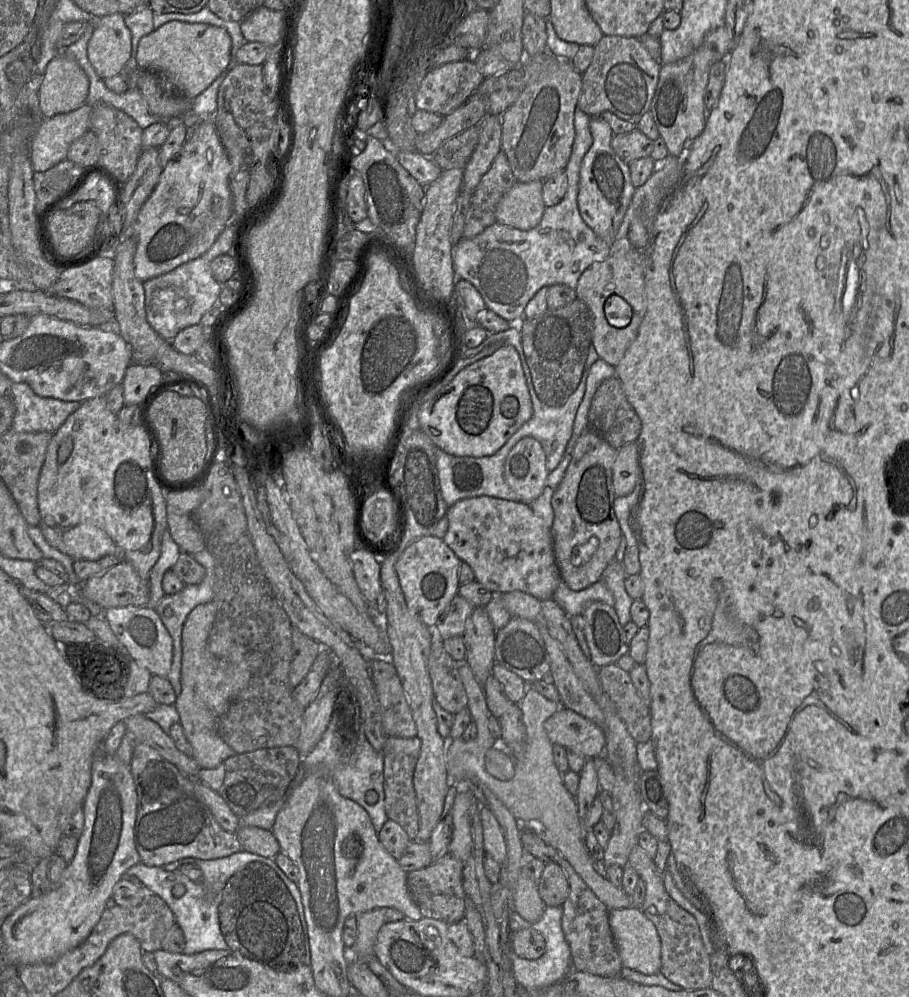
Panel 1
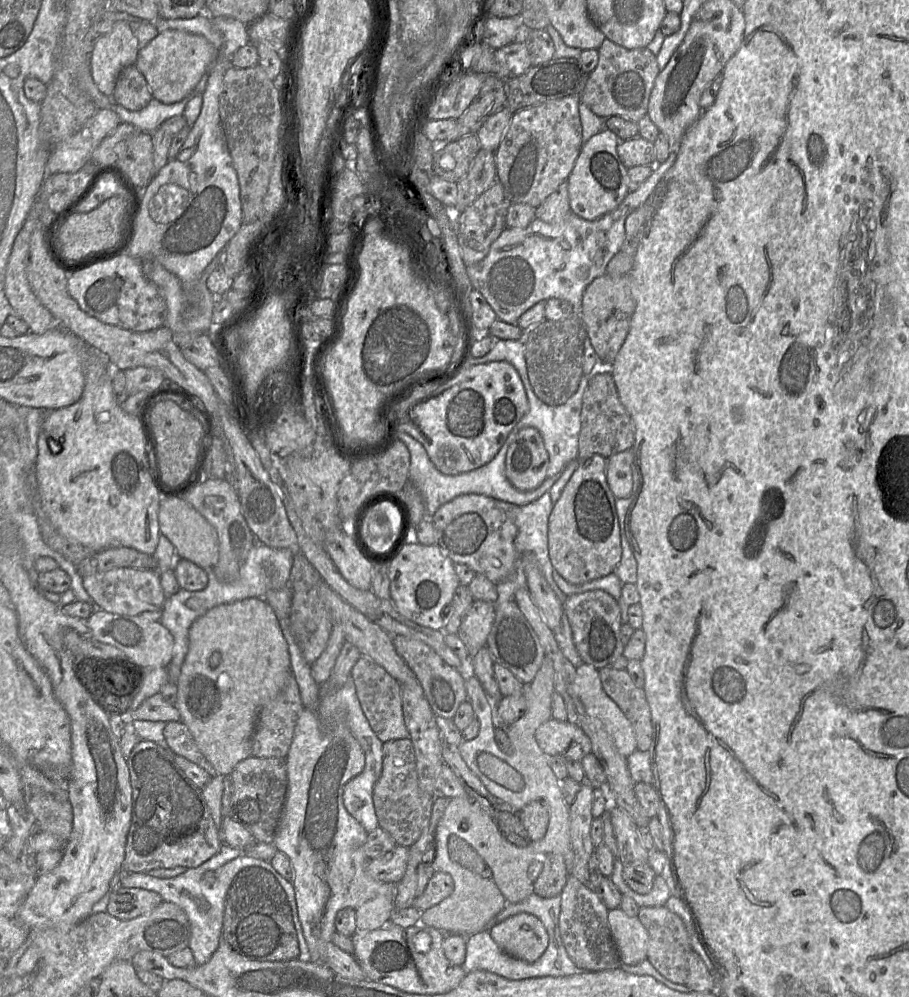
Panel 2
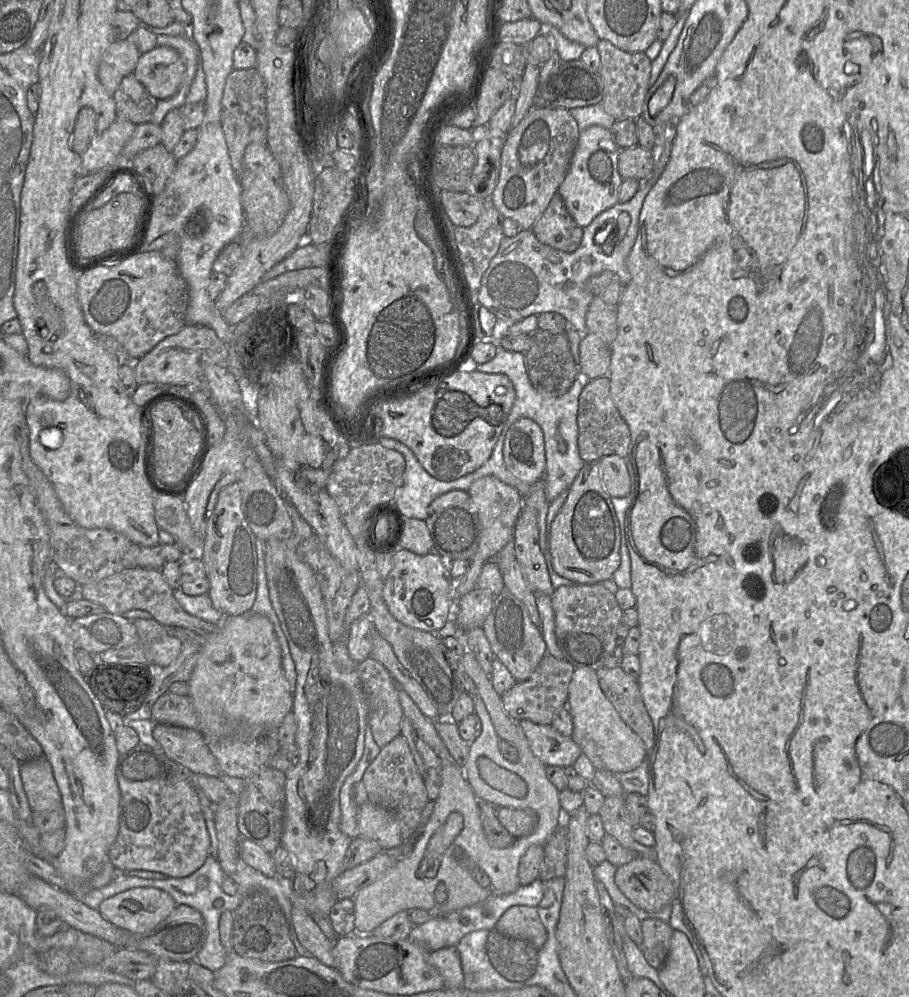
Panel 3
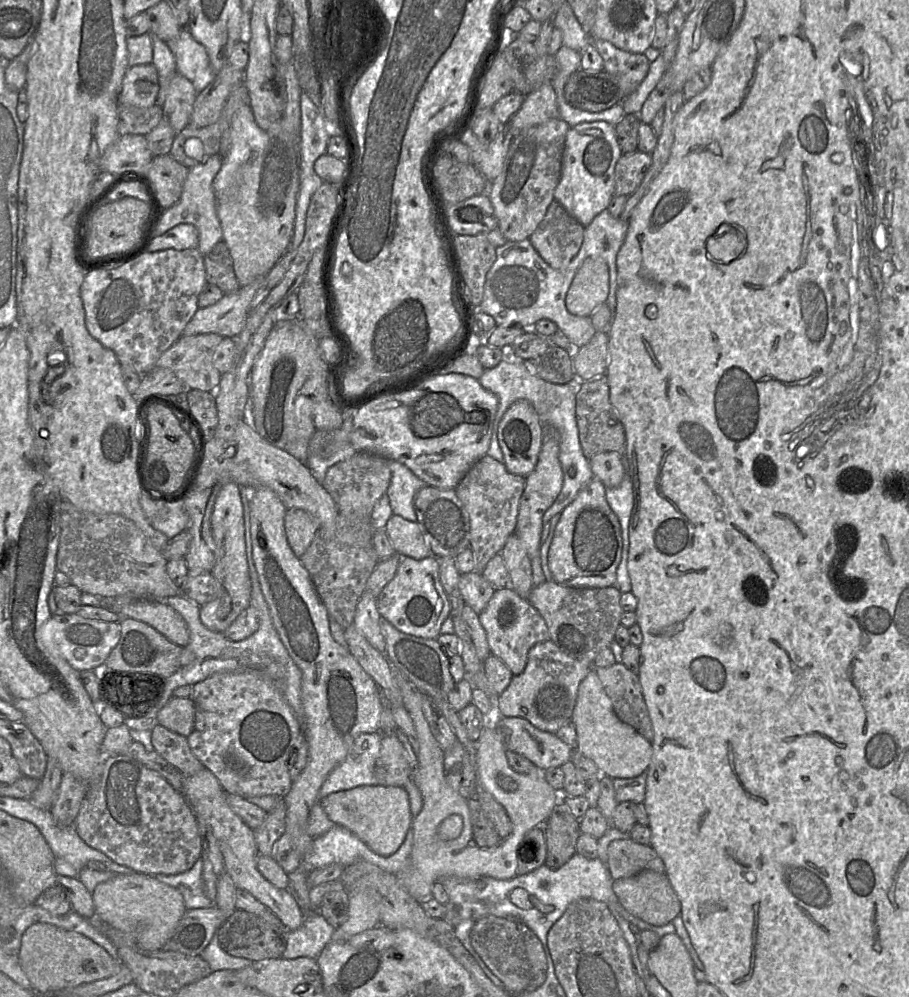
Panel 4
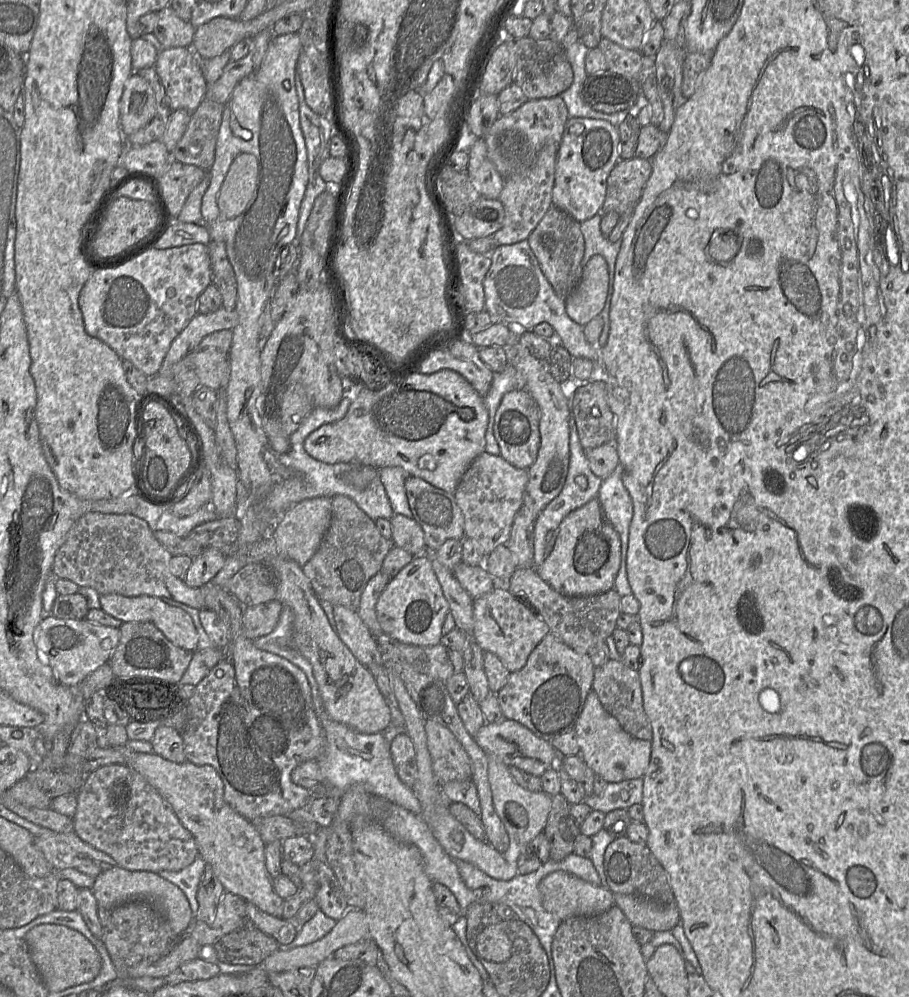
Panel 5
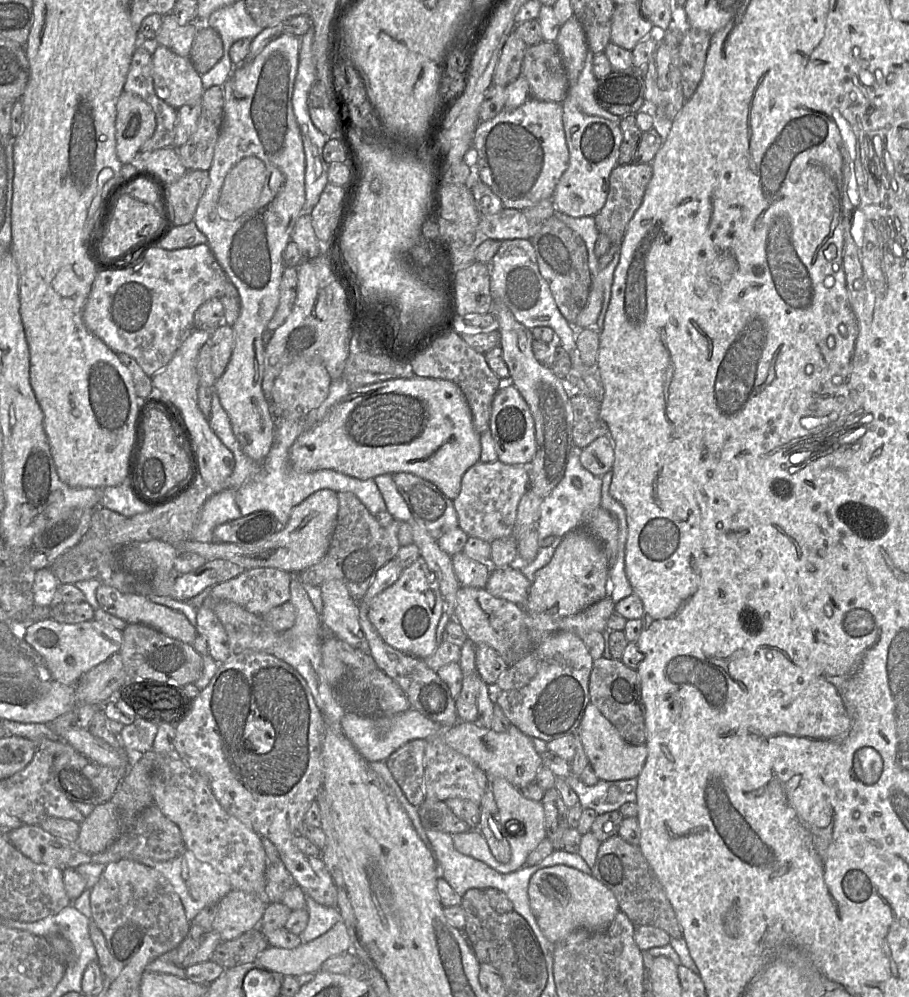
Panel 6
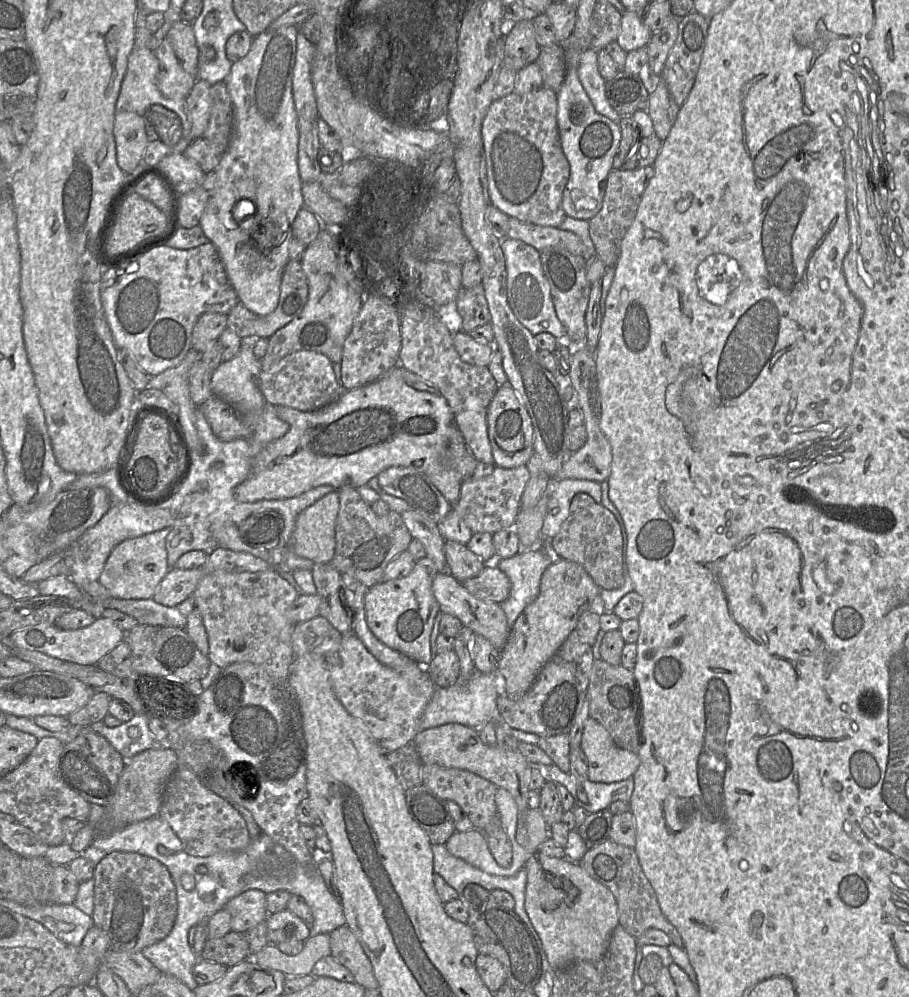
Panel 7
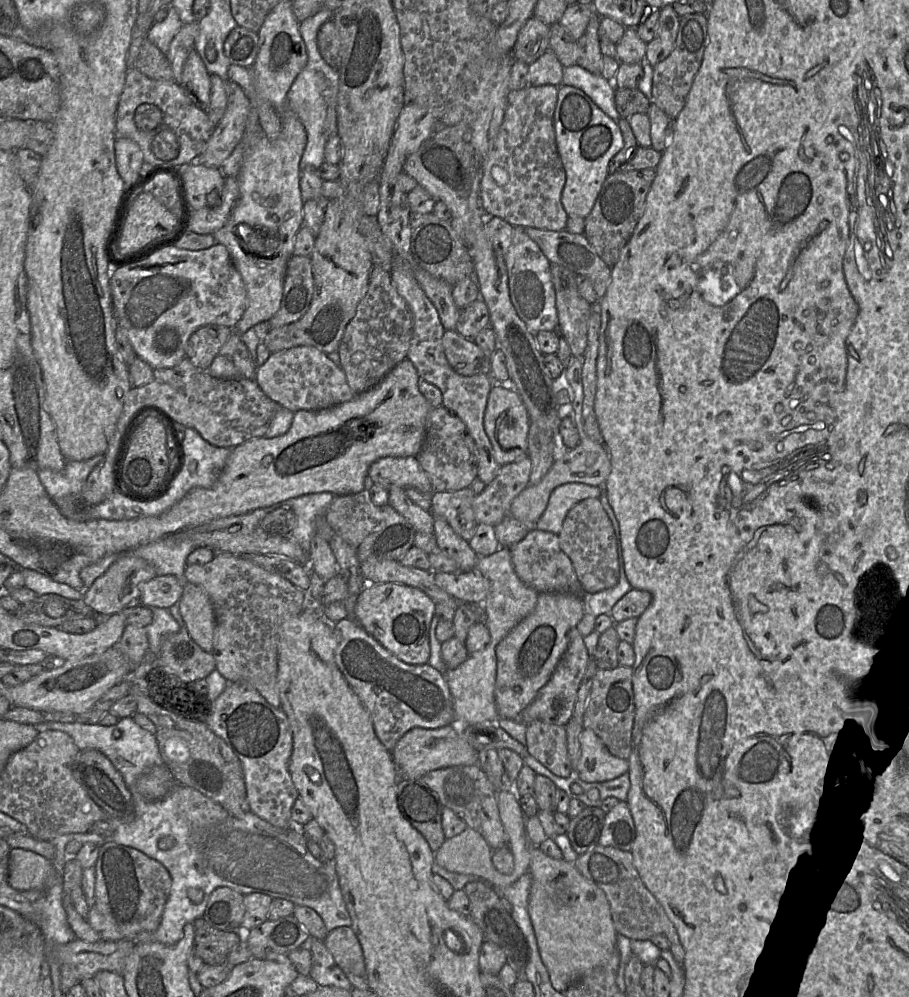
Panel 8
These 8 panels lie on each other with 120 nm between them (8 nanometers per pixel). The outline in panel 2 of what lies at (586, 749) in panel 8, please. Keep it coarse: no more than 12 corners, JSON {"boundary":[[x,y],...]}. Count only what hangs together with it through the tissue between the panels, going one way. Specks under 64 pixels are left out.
{"boundary":[[576,668],[574,692],[622,756],[637,750],[632,724],[604,691],[597,668]]}

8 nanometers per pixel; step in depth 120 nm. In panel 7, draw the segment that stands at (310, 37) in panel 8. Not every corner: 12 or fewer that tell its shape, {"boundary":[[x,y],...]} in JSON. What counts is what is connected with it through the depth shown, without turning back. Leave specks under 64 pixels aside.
{"boundary":[[298,32],[293,98],[302,183],[320,181],[321,144],[311,78],[315,47]]}

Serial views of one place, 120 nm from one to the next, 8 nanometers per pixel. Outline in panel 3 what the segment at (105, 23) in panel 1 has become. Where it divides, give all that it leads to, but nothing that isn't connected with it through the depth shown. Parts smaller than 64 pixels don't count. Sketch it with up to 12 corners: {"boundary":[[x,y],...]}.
{"boundary":[[127,39],[115,40],[99,63],[98,78],[113,97],[140,55]]}

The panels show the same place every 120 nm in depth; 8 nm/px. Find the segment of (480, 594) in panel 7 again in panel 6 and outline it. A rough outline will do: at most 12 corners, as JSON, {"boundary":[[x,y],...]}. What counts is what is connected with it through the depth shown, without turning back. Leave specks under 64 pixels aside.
{"boundary":[[520,564],[492,568],[485,589],[525,608],[531,582]]}

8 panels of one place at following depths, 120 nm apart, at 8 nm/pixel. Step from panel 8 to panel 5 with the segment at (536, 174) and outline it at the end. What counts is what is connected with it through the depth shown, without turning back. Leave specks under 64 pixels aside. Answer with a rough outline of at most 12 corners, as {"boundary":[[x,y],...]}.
{"boundary":[[560,96],[528,100],[484,135],[504,179],[560,145],[569,118]]}

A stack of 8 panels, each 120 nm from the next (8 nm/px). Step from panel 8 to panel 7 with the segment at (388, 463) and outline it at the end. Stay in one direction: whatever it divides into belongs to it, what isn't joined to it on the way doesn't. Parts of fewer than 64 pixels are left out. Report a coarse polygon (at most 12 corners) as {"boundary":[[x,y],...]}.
{"boundary":[[392,466],[381,489],[438,523],[452,509],[415,467]]}

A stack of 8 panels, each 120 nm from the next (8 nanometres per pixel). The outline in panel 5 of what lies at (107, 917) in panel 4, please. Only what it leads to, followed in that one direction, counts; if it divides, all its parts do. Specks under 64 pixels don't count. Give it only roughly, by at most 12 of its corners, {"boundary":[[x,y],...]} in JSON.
{"boundary":[[113,867],[91,890],[112,909],[148,902],[175,935],[193,923],[183,891],[153,872]]}

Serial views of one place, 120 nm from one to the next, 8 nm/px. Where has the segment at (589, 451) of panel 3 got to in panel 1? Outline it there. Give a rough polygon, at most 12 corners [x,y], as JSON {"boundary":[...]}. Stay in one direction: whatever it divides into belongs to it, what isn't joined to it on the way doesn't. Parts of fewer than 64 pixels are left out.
{"boundary":[[616,376],[597,388],[589,429],[617,450],[641,420]]}

